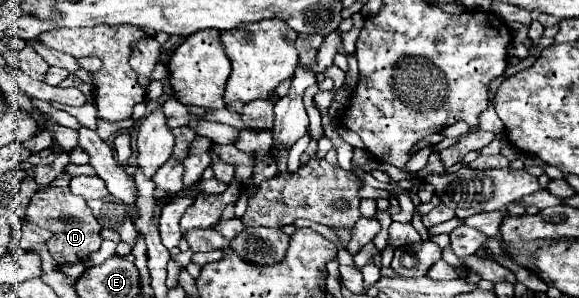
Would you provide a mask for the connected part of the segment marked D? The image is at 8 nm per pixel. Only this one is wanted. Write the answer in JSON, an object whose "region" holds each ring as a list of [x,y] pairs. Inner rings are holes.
{"region":[[[49,187],[45,191],[37,191],[27,205],[25,225],[39,225],[53,233],[53,237],[47,241],[47,249],[59,267],[75,265],[101,247],[101,225],[93,217],[85,199],[73,195],[67,187]]]}

